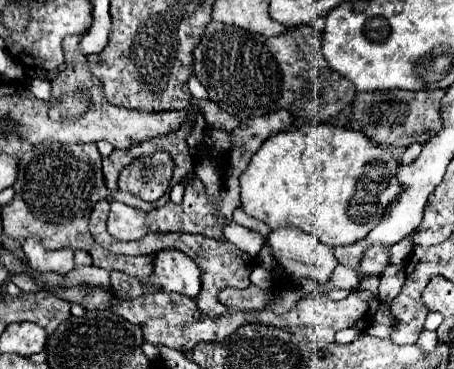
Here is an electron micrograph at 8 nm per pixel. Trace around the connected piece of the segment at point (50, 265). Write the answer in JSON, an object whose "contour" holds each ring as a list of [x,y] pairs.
{"contour":[[[29,238],[23,244],[23,252],[25,252],[25,260],[27,266],[47,274],[47,272],[55,272],[55,274],[67,274],[75,264],[73,264],[73,250],[65,248],[65,250],[45,250],[37,240]]]}

